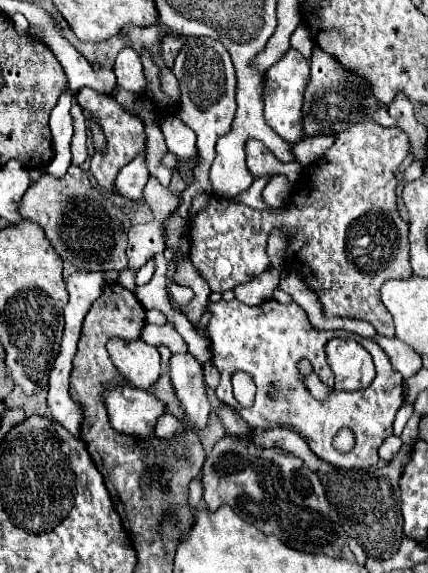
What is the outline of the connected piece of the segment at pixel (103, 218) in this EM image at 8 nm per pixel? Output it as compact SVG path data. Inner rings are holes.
M71 165L63 179L55 179L47 173L41 175L41 179L27 189L19 211L25 219L41 225L41 229L45 231L47 239L51 241L55 251L61 255L61 259L71 261L77 269L81 271L123 271L127 269L125 249L127 249L127 231L129 231L131 221L121 209L117 209L91 185L87 173L81 167Z

